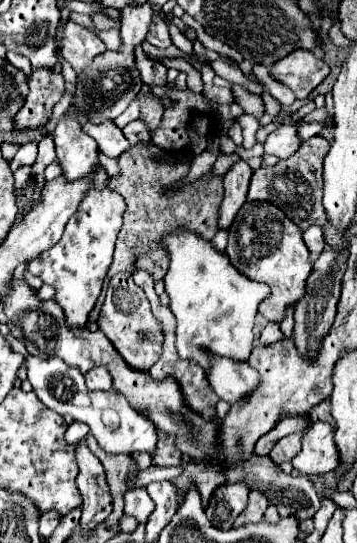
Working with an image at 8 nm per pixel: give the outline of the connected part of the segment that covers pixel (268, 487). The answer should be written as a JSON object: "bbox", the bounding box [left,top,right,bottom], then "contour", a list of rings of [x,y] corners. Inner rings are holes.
{"bbox":[228,455,320,523],"contour":[[[252,455],[252,459],[248,459],[248,463],[240,463],[240,467],[228,469],[228,483],[236,483],[236,481],[248,483],[250,489],[264,491],[264,495],[268,495],[270,503],[278,507],[280,517],[296,517],[302,523],[306,519],[312,519],[314,513],[320,509],[320,499],[318,499],[318,493],[316,493],[312,481],[304,475],[300,475],[300,477],[286,475],[270,459],[258,459],[256,455]]]}

